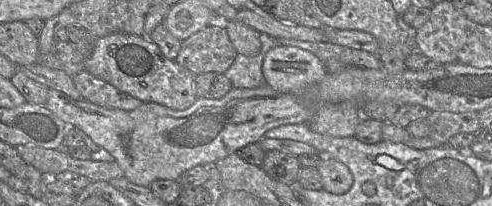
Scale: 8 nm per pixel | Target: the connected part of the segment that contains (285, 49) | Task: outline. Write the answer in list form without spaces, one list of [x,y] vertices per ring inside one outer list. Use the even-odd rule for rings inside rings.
[[[278,45],[269,50],[262,73],[272,89],[307,100],[306,90],[326,75],[323,62],[312,52],[292,46]]]

